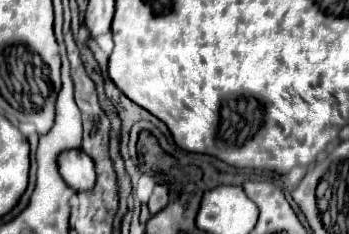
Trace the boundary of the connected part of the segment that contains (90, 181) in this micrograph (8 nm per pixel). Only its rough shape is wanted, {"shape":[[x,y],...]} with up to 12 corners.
{"shape":[[83,150],[59,156],[59,174],[75,192],[97,182],[95,164]]}

